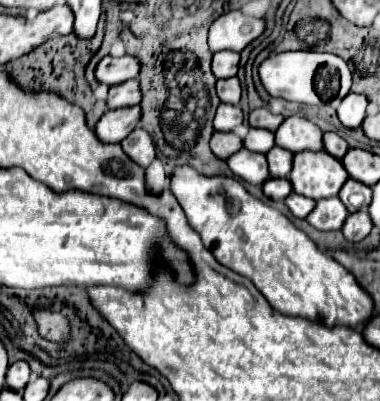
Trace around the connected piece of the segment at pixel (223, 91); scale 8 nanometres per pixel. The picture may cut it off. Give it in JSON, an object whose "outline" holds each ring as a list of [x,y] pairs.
{"outline":[[[230,77],[230,79],[218,79],[218,97],[222,103],[230,103],[230,105],[238,105],[240,95],[242,95],[242,87],[238,77]]]}

